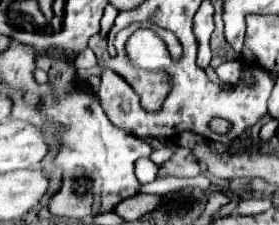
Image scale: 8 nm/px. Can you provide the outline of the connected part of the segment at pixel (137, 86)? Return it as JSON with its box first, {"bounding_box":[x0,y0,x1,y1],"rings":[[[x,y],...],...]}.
{"bounding_box":[107,24,171,112],"rings":[[[131,24],[117,34],[114,41],[117,56],[107,58],[107,68],[123,76],[133,86],[133,90],[139,94],[141,106],[153,112],[153,110],[161,110],[161,102],[165,102],[171,90],[171,78],[165,70],[141,70],[131,64],[125,52],[125,44],[137,29],[138,27]]]}

